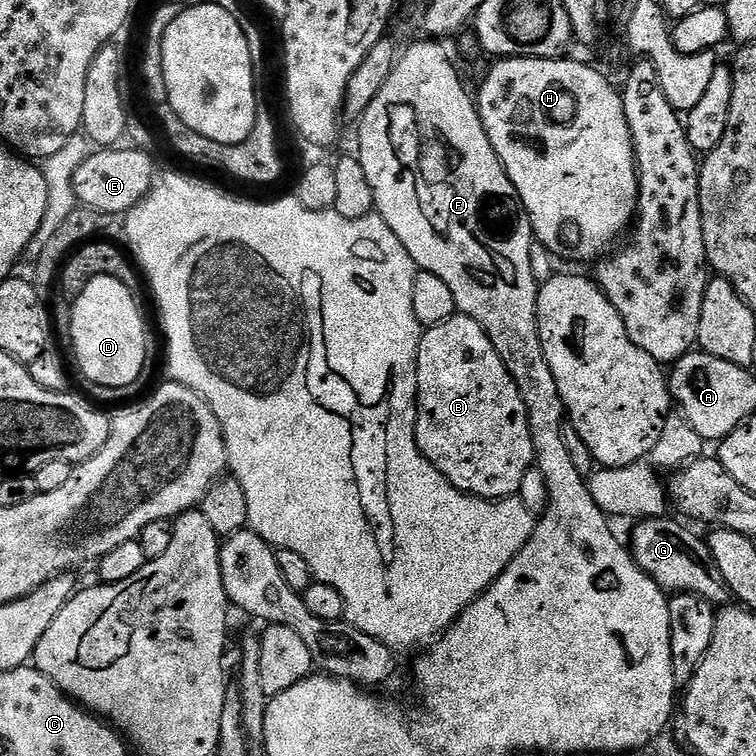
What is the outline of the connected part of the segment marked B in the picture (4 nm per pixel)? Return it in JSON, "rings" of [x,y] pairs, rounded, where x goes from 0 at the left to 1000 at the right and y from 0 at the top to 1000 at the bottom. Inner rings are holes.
{"rings":[[[607,415],[598,418],[590,426],[565,435],[556,446],[556,462],[550,475],[550,583],[553,595],[575,619],[585,626],[602,646],[619,656],[635,656],[639,661],[671,661],[681,657],[690,643],[690,632],[696,632],[700,619],[705,618],[709,597],[701,579],[701,558],[696,548],[696,532],[690,532],[690,521],[685,521],[685,511],[680,511],[680,500],[675,500],[675,489],[664,479],[659,463],[653,463],[653,452],[620,418]]]}

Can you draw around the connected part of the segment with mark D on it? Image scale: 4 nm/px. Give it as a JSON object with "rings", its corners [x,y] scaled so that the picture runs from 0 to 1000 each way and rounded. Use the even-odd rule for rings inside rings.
{"rings":[[[131,365],[108,384],[108,389],[94,403],[95,407],[95,460],[101,464],[101,481],[106,492],[118,503],[118,509],[160,513],[172,511],[177,500],[192,496],[190,480],[196,476],[196,434],[190,418],[180,403],[181,393],[156,368]]]}

